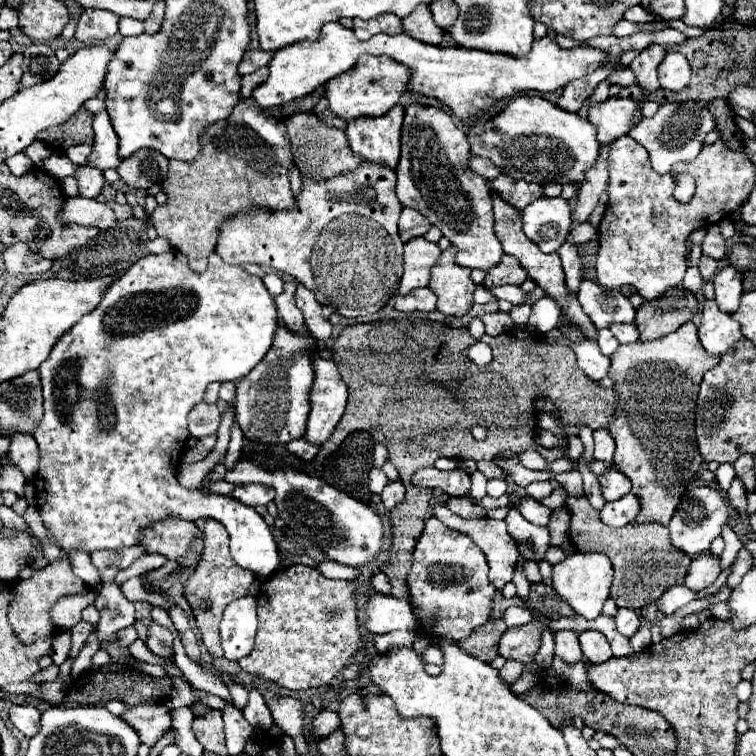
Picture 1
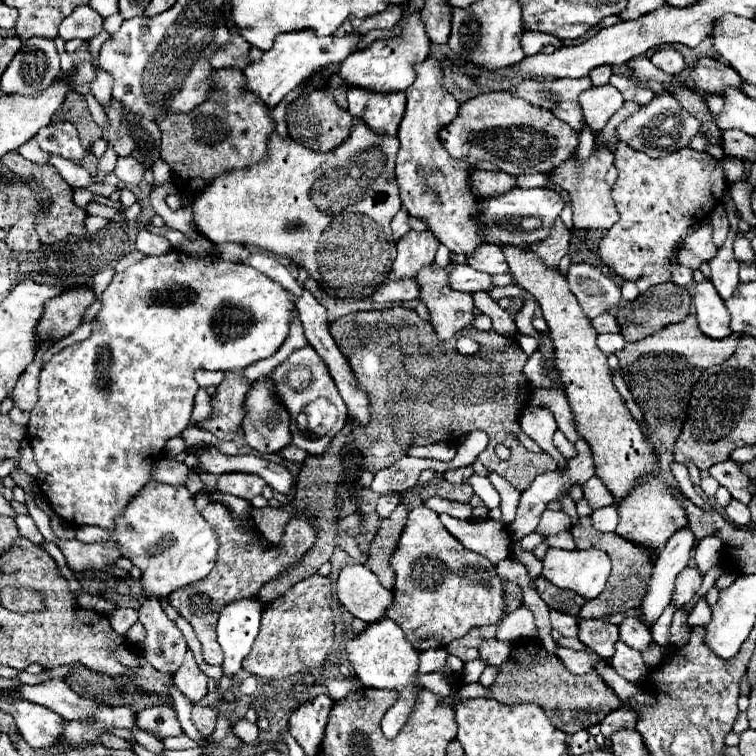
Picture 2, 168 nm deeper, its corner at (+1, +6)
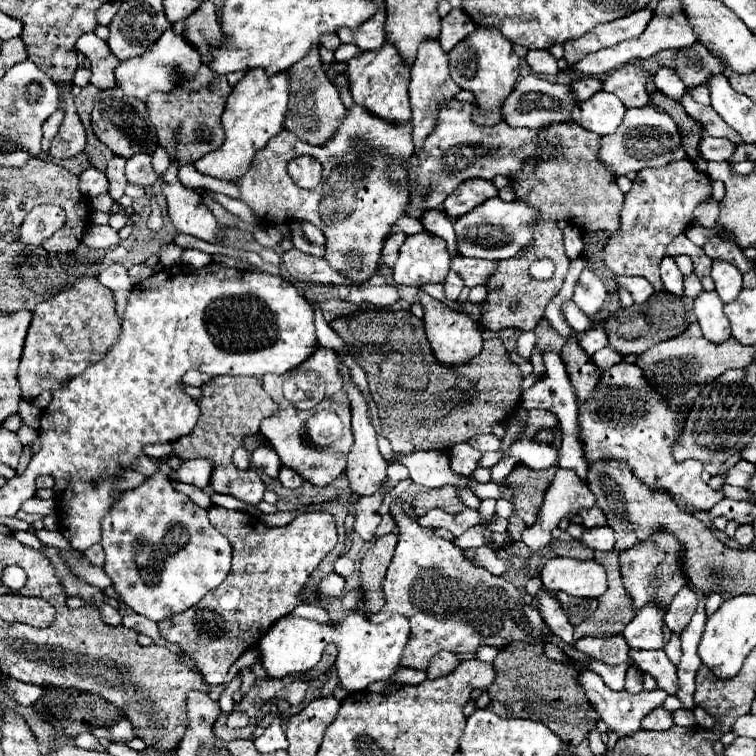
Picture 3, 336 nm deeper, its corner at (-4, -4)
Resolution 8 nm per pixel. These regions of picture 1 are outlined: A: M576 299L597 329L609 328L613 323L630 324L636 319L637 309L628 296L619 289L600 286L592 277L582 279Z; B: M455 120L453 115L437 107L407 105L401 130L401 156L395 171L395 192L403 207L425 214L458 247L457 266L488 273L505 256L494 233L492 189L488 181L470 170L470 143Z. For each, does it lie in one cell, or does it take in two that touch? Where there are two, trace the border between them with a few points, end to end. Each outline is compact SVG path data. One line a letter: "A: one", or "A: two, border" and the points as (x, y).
A: one
B: one

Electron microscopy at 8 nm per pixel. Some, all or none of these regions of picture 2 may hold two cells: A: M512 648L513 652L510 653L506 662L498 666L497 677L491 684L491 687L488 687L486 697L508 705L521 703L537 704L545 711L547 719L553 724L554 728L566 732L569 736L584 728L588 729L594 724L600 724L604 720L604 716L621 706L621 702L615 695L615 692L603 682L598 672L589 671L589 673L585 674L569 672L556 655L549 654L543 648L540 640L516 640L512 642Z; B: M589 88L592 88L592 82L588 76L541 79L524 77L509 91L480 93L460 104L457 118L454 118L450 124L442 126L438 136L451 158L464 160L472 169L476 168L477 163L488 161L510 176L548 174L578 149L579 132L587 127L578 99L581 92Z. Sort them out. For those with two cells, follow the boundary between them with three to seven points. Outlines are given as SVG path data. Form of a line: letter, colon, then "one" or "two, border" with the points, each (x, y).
A: one
B: two, border (507, 91), (514, 97), (524, 99), (533, 106), (542, 107), (550, 111), (578, 134)

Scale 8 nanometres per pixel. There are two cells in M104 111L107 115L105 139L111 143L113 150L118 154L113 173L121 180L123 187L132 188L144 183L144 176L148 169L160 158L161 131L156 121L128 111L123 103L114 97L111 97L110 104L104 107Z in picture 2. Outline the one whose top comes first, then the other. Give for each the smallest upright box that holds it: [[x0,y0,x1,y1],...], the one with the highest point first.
[[104,97,161,168],[113,156,148,188]]

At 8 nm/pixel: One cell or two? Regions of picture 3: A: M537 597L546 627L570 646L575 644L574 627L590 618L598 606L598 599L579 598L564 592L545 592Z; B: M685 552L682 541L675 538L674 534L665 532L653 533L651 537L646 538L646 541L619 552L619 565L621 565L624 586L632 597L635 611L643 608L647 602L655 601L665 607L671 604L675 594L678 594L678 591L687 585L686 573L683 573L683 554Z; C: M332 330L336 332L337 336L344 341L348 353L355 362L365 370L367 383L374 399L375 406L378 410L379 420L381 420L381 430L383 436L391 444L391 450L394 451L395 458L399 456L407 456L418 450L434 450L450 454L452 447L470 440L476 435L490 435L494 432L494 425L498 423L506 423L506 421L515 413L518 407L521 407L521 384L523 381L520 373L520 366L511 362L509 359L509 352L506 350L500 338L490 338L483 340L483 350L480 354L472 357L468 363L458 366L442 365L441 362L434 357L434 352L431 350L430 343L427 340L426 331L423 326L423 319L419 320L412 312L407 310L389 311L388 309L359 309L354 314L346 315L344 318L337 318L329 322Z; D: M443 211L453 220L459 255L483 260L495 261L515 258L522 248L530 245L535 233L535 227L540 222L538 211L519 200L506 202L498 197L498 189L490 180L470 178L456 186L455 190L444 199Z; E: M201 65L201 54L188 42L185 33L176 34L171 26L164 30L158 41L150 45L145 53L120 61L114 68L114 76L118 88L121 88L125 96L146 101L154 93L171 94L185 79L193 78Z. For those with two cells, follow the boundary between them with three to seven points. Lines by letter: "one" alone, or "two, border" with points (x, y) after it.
A: two, border (554, 594), (567, 620), (573, 627)
B: one
C: one
D: two, border (497, 197), (494, 196), (486, 199), (453, 220)
E: one

